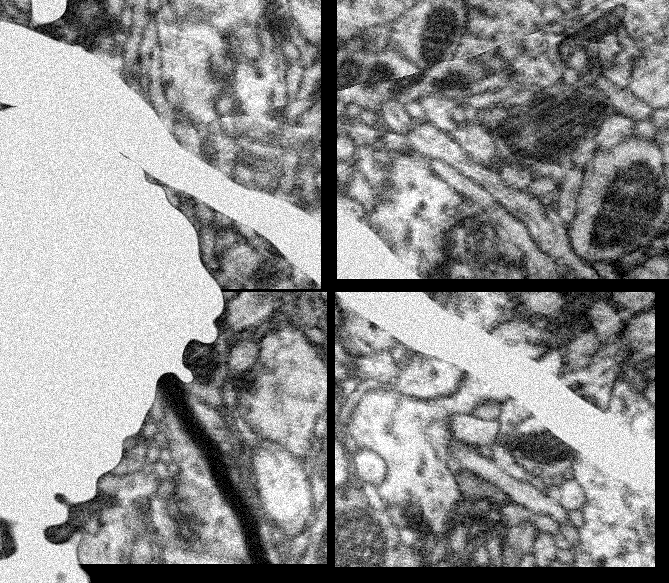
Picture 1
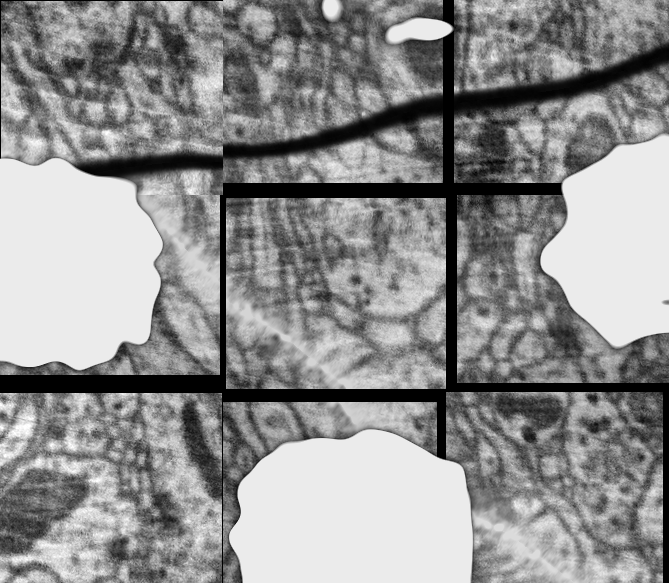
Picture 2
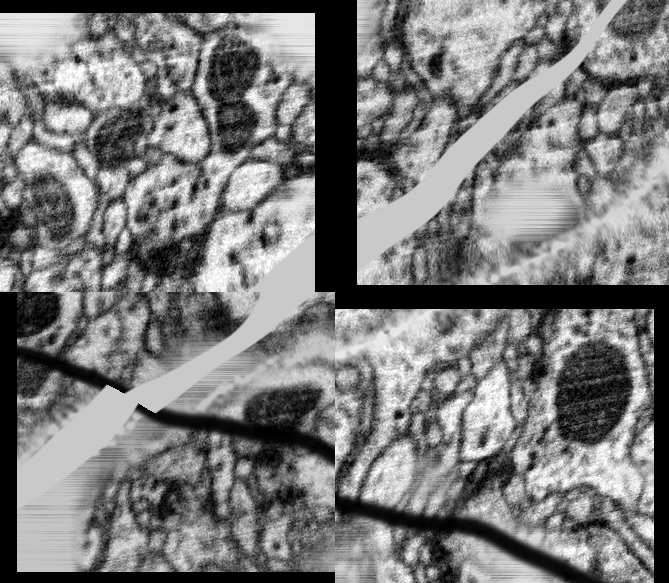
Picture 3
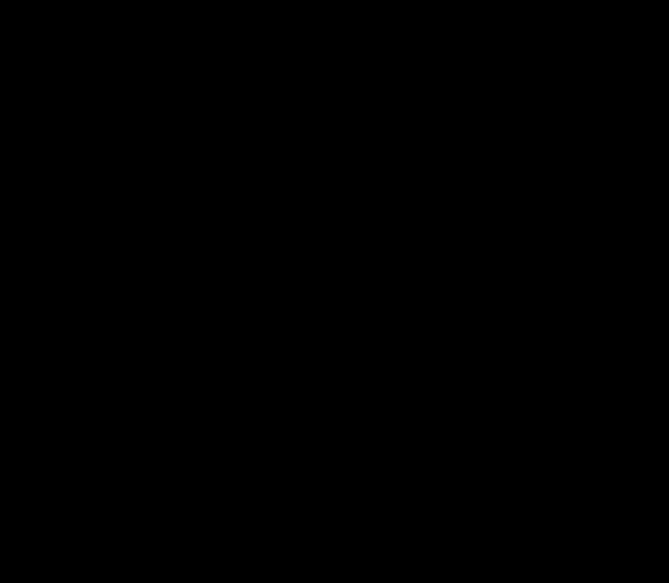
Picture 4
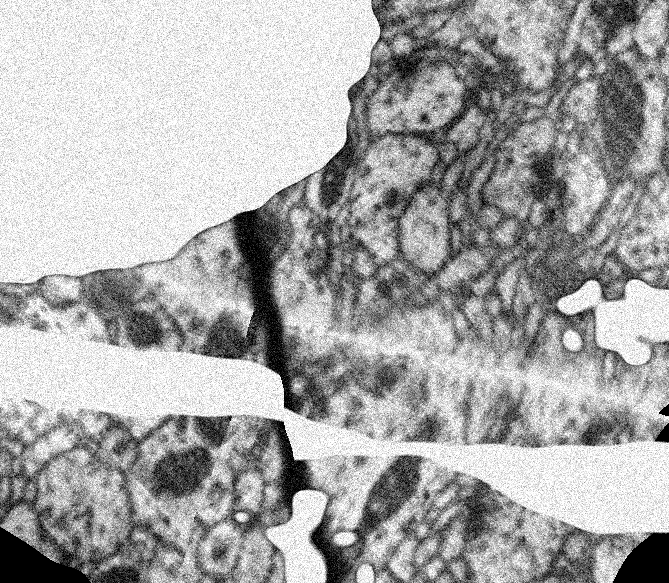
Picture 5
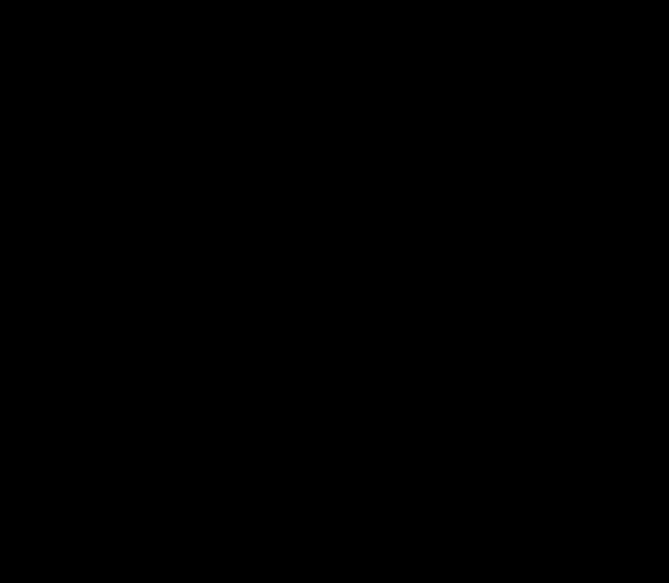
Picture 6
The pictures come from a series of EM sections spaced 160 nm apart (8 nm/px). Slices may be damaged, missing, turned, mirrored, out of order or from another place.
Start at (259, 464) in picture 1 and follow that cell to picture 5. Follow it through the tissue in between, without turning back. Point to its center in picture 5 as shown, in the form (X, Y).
(423, 231)

